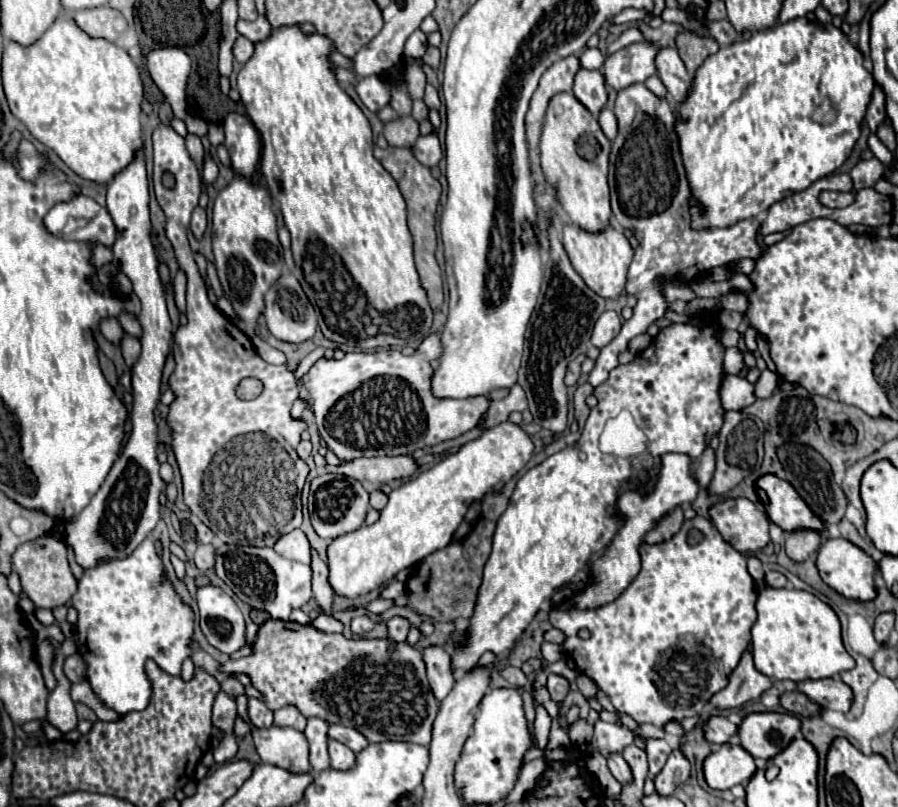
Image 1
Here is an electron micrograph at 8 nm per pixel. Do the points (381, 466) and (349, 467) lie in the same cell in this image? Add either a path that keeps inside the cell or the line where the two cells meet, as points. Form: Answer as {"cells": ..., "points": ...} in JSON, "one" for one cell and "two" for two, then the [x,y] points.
{"cells":"one","points":[[366,469]]}

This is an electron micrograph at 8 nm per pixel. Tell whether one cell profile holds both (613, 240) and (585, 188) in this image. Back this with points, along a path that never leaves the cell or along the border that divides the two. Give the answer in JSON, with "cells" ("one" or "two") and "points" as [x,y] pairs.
{"cells":"two","points":[[567,220],[570,221],[574,226],[579,226],[583,231],[588,231],[590,234],[601,234],[601,231],[604,231],[607,227],[613,225]]}

